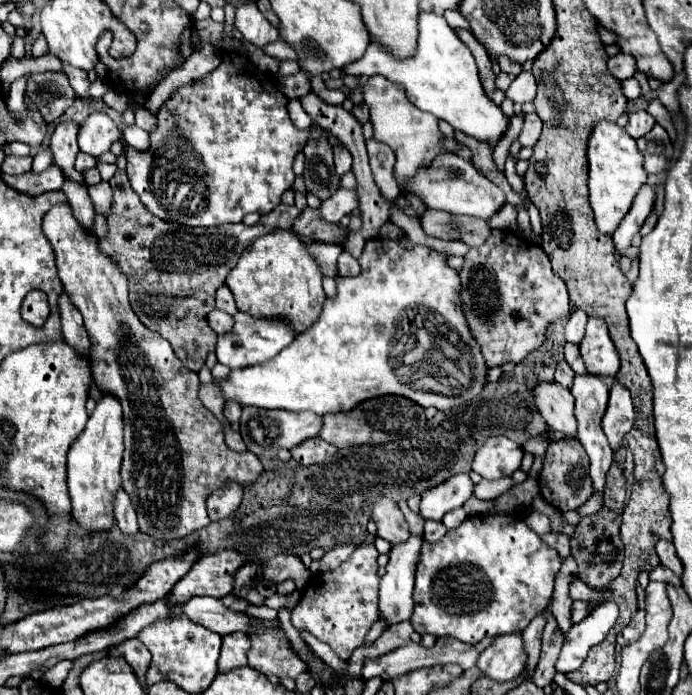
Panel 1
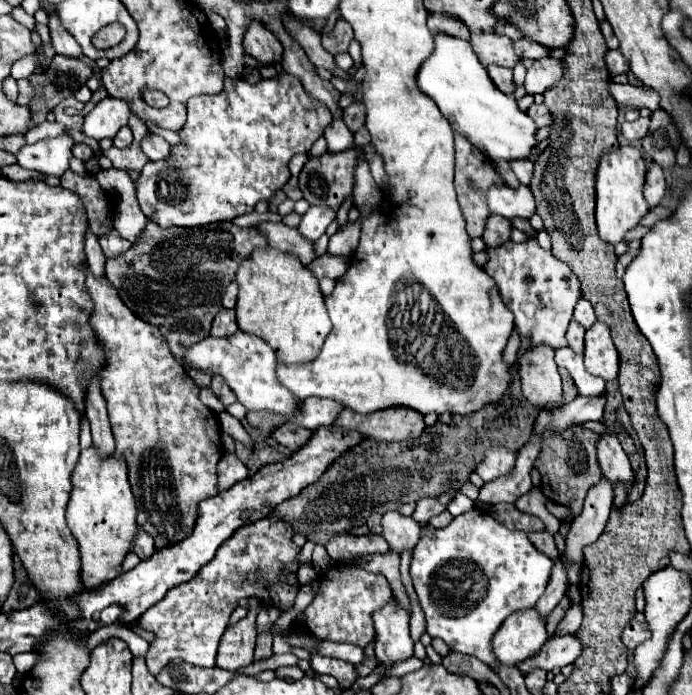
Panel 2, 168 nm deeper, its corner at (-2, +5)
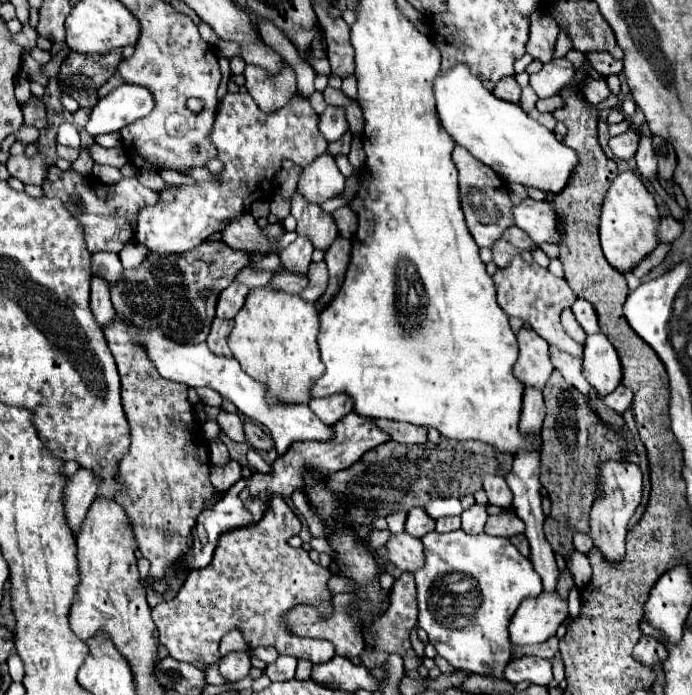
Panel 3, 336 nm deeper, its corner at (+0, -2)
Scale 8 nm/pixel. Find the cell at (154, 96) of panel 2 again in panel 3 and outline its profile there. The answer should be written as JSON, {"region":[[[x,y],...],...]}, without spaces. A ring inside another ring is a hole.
{"region":[[[124,83],[112,89],[106,97],[102,97],[94,105],[86,131],[92,137],[110,131],[120,131],[122,127],[134,123],[136,119],[150,115],[152,107],[154,103],[148,89],[140,85]]]}

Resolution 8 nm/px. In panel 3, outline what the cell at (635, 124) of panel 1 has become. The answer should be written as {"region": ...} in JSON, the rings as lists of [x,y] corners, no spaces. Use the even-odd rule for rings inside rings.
{"region":[[[628,129],[628,131],[624,131],[622,135],[612,137],[612,139],[608,141],[608,145],[610,145],[612,153],[614,153],[618,159],[630,161],[630,159],[634,159],[634,153],[636,153],[636,149],[638,149],[638,133],[632,131],[632,129]]]}

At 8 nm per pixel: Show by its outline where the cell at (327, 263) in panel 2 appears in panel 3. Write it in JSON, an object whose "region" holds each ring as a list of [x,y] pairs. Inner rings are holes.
{"region":[[[278,271],[272,275],[268,287],[270,289],[276,289],[276,291],[282,291],[282,293],[290,293],[290,295],[296,295],[300,293],[304,287],[306,287],[306,277],[300,277],[300,275],[292,275],[288,271]]]}

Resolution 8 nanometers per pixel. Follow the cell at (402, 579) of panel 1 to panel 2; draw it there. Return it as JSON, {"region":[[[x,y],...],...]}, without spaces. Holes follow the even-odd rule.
{"region":[[[396,596],[390,598],[386,606],[372,614],[376,630],[376,656],[380,664],[390,668],[398,660],[412,656],[414,642],[408,634],[410,612],[398,602]]]}

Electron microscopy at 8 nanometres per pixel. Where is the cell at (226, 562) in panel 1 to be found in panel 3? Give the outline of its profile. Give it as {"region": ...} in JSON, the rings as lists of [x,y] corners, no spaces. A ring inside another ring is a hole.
{"region":[[[272,495],[268,499],[268,509],[258,523],[252,523],[248,527],[238,527],[234,531],[226,531],[224,535],[220,535],[212,563],[200,571],[188,573],[188,579],[180,589],[180,593],[174,597],[174,601],[160,603],[156,609],[152,609],[152,619],[160,633],[160,643],[166,645],[170,657],[192,663],[198,669],[206,669],[208,665],[218,663],[220,659],[220,653],[218,653],[220,639],[230,629],[240,629],[244,635],[244,641],[250,647],[274,647],[280,655],[308,659],[312,663],[324,663],[332,659],[336,651],[330,641],[296,639],[294,635],[288,635],[288,631],[284,629],[284,621],[282,621],[284,611],[300,603],[314,607],[320,619],[328,619],[332,615],[332,593],[328,589],[328,581],[332,573],[330,569],[324,569],[314,561],[310,561],[304,549],[288,547],[286,541],[298,533],[300,533],[298,517],[292,513],[292,509],[286,505],[286,501],[280,495]]]}

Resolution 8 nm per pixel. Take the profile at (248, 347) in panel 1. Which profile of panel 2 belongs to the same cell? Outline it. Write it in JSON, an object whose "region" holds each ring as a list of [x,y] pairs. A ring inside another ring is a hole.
{"region":[[[238,330],[228,338],[208,336],[200,344],[194,344],[190,350],[186,350],[186,362],[210,374],[224,376],[244,408],[272,410],[284,414],[296,412],[298,400],[294,400],[294,396],[290,396],[290,392],[286,392],[286,388],[282,388],[276,380],[276,352],[256,334]]]}

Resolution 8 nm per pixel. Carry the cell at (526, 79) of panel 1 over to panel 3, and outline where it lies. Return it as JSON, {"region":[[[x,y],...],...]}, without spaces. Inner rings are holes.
{"region":[[[566,57],[552,59],[538,73],[530,75],[530,87],[540,99],[546,99],[556,95],[564,85],[570,85],[574,81],[574,73],[576,67]]]}

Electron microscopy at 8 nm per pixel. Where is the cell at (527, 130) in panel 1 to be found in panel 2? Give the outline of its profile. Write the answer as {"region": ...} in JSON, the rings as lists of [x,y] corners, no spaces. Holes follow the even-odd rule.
{"region":[[[532,104],[532,106],[528,108],[528,116],[536,122],[538,128],[548,126],[548,122],[550,122],[550,110],[548,110],[544,104]]]}

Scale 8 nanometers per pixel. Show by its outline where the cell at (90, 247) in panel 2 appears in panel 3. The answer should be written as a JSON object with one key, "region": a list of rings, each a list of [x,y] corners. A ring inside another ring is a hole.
{"region":[[[94,277],[92,279],[92,291],[90,291],[90,309],[94,313],[94,319],[100,327],[106,327],[114,319],[114,309],[110,303],[110,289],[108,285]]]}

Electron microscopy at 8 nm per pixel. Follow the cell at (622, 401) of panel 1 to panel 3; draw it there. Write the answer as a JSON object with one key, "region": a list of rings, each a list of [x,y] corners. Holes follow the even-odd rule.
{"region":[[[608,461],[600,469],[600,495],[590,511],[590,539],[602,557],[610,563],[624,559],[624,539],[628,531],[628,521],[634,515],[642,499],[642,471],[632,463]]]}

